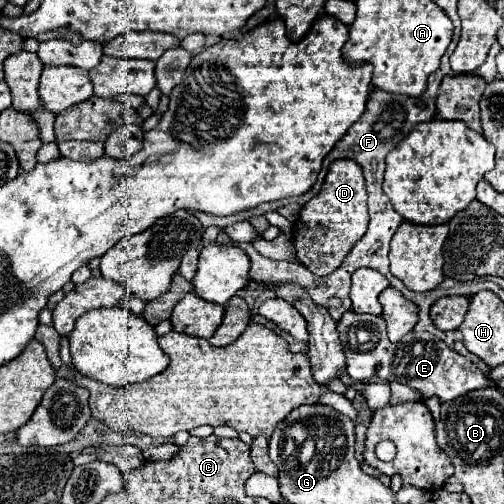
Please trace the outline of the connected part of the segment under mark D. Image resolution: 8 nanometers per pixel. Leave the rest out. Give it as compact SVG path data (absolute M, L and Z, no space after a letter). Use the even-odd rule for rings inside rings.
M335 160L329 166L321 192L301 208L299 220L301 222L297 222L293 230L293 244L299 262L319 276L335 272L369 224L365 178L359 164L355 160Z

